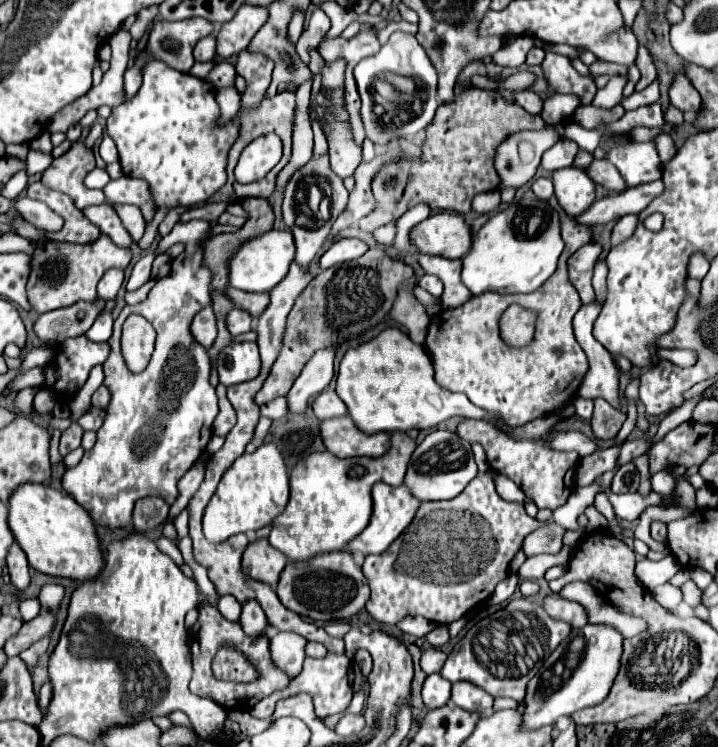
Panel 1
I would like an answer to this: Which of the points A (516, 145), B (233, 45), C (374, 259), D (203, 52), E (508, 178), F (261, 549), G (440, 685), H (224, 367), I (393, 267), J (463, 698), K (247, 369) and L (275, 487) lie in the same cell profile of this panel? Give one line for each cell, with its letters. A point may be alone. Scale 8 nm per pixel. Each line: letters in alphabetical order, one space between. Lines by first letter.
A E
B
C I
D
F
G
H K
J
L

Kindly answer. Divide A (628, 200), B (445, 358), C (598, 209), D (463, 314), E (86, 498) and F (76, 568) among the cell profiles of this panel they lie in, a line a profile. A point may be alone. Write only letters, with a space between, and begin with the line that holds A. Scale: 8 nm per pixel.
A C
B D
E
F

